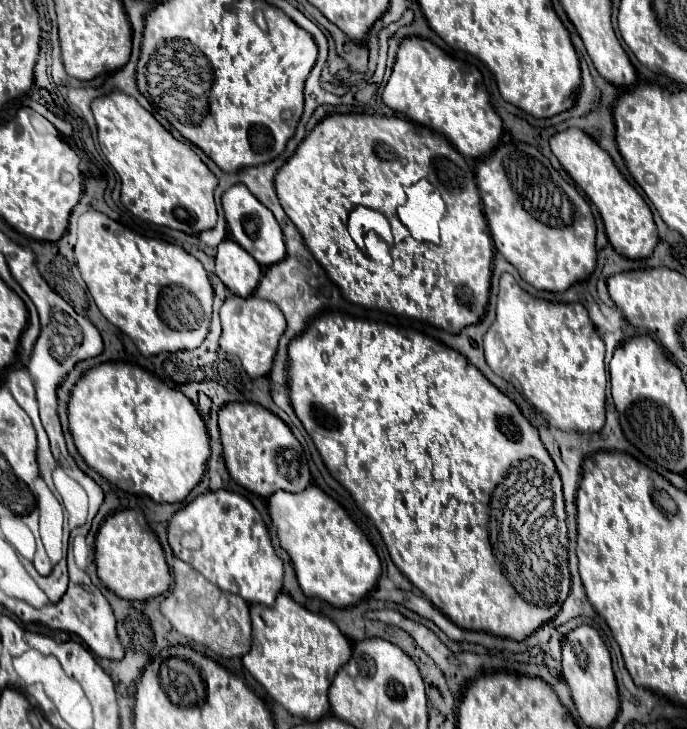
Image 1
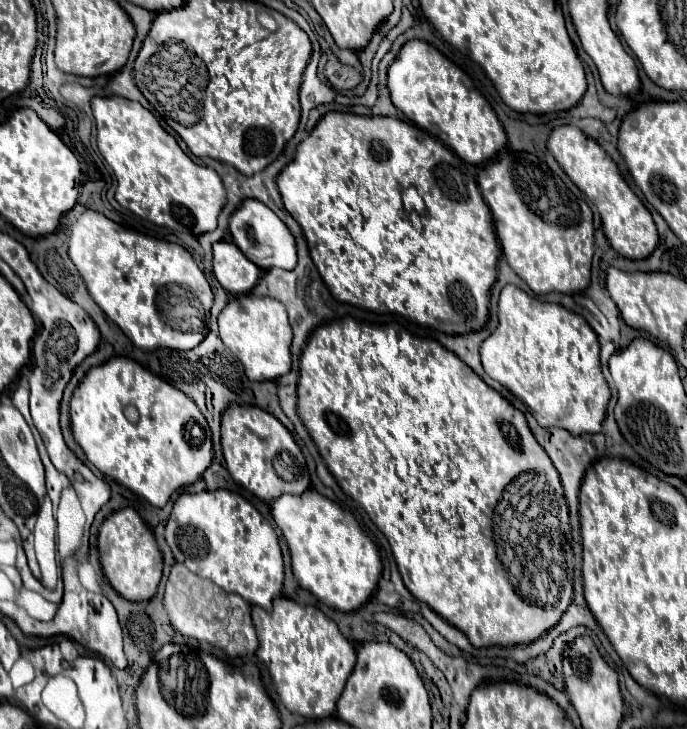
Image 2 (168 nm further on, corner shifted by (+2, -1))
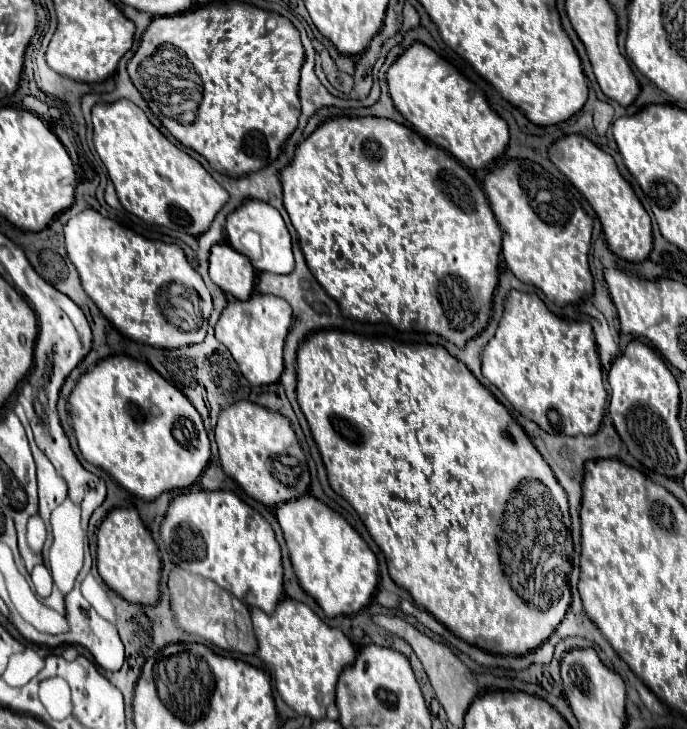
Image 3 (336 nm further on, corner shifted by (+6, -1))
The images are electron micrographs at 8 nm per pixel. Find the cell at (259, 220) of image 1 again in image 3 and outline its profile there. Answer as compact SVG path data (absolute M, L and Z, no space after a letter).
M245 201L239 209L235 209L229 217L227 217L227 225L225 225L225 231L227 231L227 239L229 239L229 245L233 249L239 251L239 241L241 237L247 233L247 231L255 231L259 237L261 237L261 257L257 261L253 261L253 267L257 271L269 271L269 273L281 273L281 275L287 275L293 271L293 253L291 253L291 235L285 227L285 221L281 217L281 213L277 213L275 207L267 205L267 203L261 203L261 201Z

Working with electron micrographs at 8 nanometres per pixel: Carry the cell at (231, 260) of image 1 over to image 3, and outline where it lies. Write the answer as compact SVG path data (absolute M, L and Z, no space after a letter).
M217 243L211 247L209 277L227 295L231 295L239 301L247 301L253 295L255 269L245 255L237 253L227 243Z

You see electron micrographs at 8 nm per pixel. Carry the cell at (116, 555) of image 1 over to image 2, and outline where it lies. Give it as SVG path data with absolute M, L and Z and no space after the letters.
M131 507L111 513L99 529L97 537L99 561L111 587L127 601L147 601L157 593L163 575L163 557L155 537L139 513Z

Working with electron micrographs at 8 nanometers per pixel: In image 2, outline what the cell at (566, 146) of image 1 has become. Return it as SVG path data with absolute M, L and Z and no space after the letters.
M573 125L555 127L547 139L547 149L553 153L561 169L569 175L569 179L593 201L599 209L605 235L611 247L627 259L645 259L657 247L657 227L653 223L651 213L641 203L641 199L631 191L631 187L619 175L613 159L603 151L603 147L587 137L581 129Z

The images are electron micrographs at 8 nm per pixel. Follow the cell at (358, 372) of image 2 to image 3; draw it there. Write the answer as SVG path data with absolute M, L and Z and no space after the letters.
M337 329L317 331L309 335L309 339L297 351L297 401L321 451L333 491L347 499L347 503L351 503L351 507L357 511L373 541L385 553L389 575L399 587L407 589L411 597L449 631L487 653L525 655L549 639L549 635L563 621L571 603L569 571L573 543L569 533L571 519L567 509L567 493L561 489L553 477L553 471L537 453L535 445L519 423L459 359L449 355L441 345L403 345L393 339L369 339Z

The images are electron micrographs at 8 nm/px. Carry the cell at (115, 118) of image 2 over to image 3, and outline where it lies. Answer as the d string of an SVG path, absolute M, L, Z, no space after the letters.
M115 101L115 103L101 103L93 107L93 143L95 149L103 161L103 165L107 167L109 179L115 185L117 197L121 201L121 205L137 215L139 219L143 219L149 225L161 225L161 227L169 227L175 231L183 231L189 235L201 235L209 229L211 221L215 219L215 215L221 211L221 207L227 203L229 195L227 191L203 169L203 165L199 161L195 161L193 157L189 157L187 153L183 153L181 149L177 149L149 119L147 115L133 105L131 101Z

